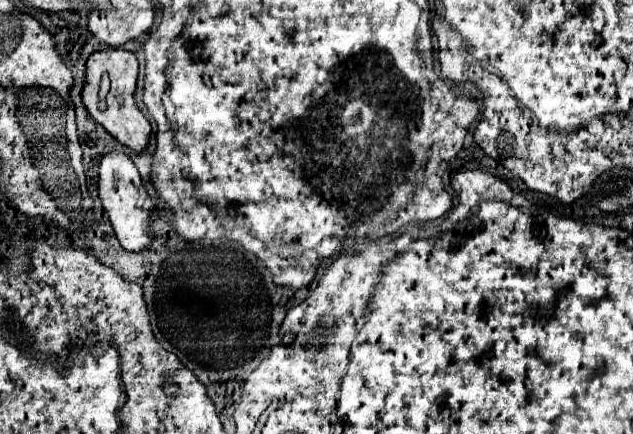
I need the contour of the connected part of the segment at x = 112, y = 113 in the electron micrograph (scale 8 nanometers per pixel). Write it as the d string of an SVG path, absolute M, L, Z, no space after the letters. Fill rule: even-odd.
M106 48L95 51L86 62L86 82L82 90L84 106L90 116L102 124L122 146L142 154L148 148L150 140L150 122L138 110L134 92L138 78L138 60L132 52L122 48Z

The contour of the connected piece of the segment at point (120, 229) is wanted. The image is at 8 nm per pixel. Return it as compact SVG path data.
M110 152L108 156L102 158L98 188L100 188L100 200L110 216L110 222L114 226L114 232L122 248L126 248L128 252L148 250L154 238L150 234L150 220L154 216L154 210L158 210L158 206L148 196L134 162L124 152Z

